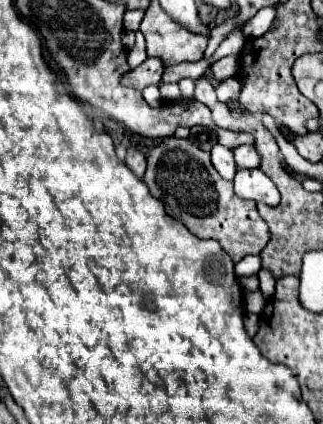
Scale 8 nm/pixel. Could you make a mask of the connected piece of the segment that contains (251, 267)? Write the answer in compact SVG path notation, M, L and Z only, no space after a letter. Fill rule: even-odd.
M250 255L250 257L240 259L240 261L236 263L234 271L236 271L238 277L252 277L252 275L256 275L256 273L258 273L258 257L256 257L256 255L254 255L254 257Z

